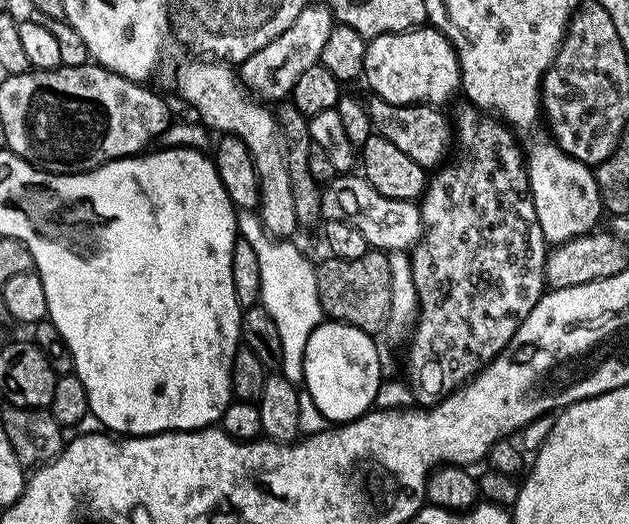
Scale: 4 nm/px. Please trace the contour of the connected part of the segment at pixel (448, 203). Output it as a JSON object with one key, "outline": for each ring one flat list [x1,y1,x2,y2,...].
{"outline":[[466,102,453,114,453,136,459,140,460,160,456,164,444,163,428,179,426,188,423,189,421,199,418,201,420,216,423,219,423,237,409,252,411,258,411,269,413,270,413,286,417,286,417,298,419,299,419,315,413,321,413,327,406,341,407,347,407,384,411,392,416,396,418,403,423,406,430,406,439,403,440,399,448,396,463,387,471,377,475,376,485,364,491,363,499,353,504,352,510,345,513,334,529,318,529,310,537,306,537,302,545,291,545,262,549,245,547,239,541,234,541,222,537,222,537,210,533,206,531,187,527,181,527,170,525,167,525,153,517,143,517,136,504,121,496,118,475,107,474,104]]}

